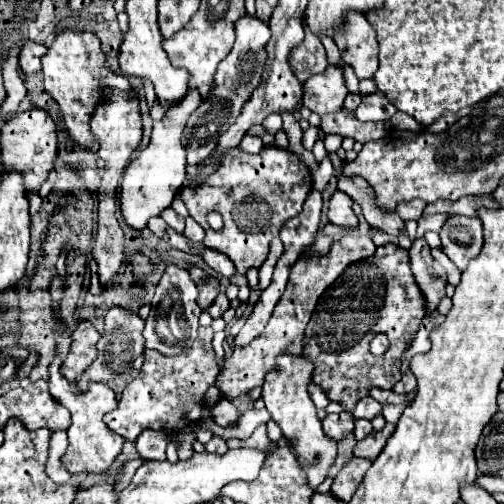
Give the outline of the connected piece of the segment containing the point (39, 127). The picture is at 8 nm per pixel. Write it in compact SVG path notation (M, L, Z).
M39 108L19 112L9 118L1 128L1 162L5 172L19 172L25 184L41 186L49 172L53 170L53 162L57 158L57 126L53 126L53 118Z

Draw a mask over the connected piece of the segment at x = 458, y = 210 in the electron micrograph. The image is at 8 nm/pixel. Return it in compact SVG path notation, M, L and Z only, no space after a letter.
M465 196L459 198L457 202L451 200L437 200L433 204L427 204L425 208L425 216L429 214L465 214L465 216L477 216L477 210L485 206L485 208L499 208L495 204L495 200L491 200L491 196Z

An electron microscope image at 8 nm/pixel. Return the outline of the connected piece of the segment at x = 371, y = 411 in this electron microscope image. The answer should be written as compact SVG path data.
M365 396L365 398L361 398L359 402L357 402L357 406L355 406L355 410L353 410L353 416L355 418L367 418L367 420L371 420L375 414L379 414L381 412L381 404L375 400L375 398L371 398L371 396Z

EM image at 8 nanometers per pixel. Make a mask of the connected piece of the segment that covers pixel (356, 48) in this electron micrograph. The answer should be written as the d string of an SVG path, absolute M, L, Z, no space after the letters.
M359 12L351 14L351 32L343 32L343 36L335 36L335 44L341 50L341 58L347 66L353 68L359 80L373 78L373 72L379 64L379 46L373 26L359 16Z

